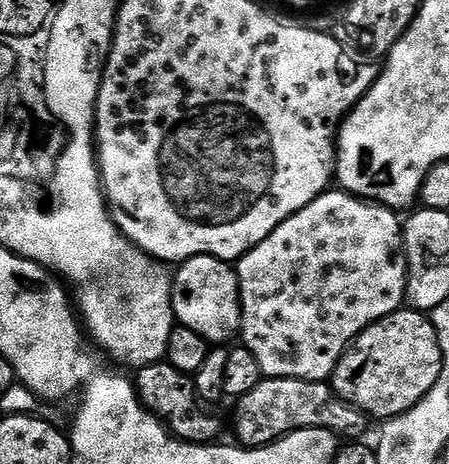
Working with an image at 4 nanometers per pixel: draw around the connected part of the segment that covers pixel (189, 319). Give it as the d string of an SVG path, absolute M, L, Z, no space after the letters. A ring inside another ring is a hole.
M190 257L182 262L173 273L171 302L176 322L189 327L189 331L197 331L209 343L227 343L223 341L240 332L243 305L239 301L239 275L226 261L216 257Z

